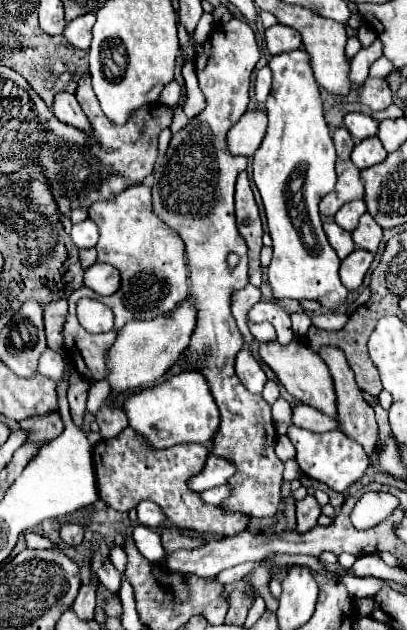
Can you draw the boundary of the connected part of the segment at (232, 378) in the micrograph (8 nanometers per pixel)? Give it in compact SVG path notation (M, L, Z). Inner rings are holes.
M233 18L227 24L221 24L211 30L209 40L205 42L205 56L199 56L195 60L195 70L199 78L199 86L207 98L207 108L189 120L189 124L171 138L171 144L167 148L165 158L161 160L153 184L153 210L165 220L173 230L183 236L187 262L191 268L191 300L197 308L197 328L191 336L189 352L185 352L185 360L193 364L199 372L205 374L209 380L213 398L221 412L221 426L217 436L213 438L213 454L223 456L231 460L237 466L237 474L227 482L233 488L231 498L227 498L221 506L233 508L233 512L245 512L249 516L273 516L277 512L277 506L281 502L281 474L283 474L283 462L275 456L275 426L271 420L271 406L263 400L261 394L251 394L245 390L241 380L235 374L235 356L243 348L243 336L235 324L235 318L231 314L231 292L239 290L247 284L247 246L241 234L237 232L235 224L235 202L233 202L233 190L237 174L247 168L249 158L247 156L233 156L227 146L227 132L233 124L239 122L239 118L245 114L249 104L249 78L259 62L259 48L255 42L255 34L251 26L243 20ZM235 252L239 256L239 264L231 268L227 264L227 256Z

